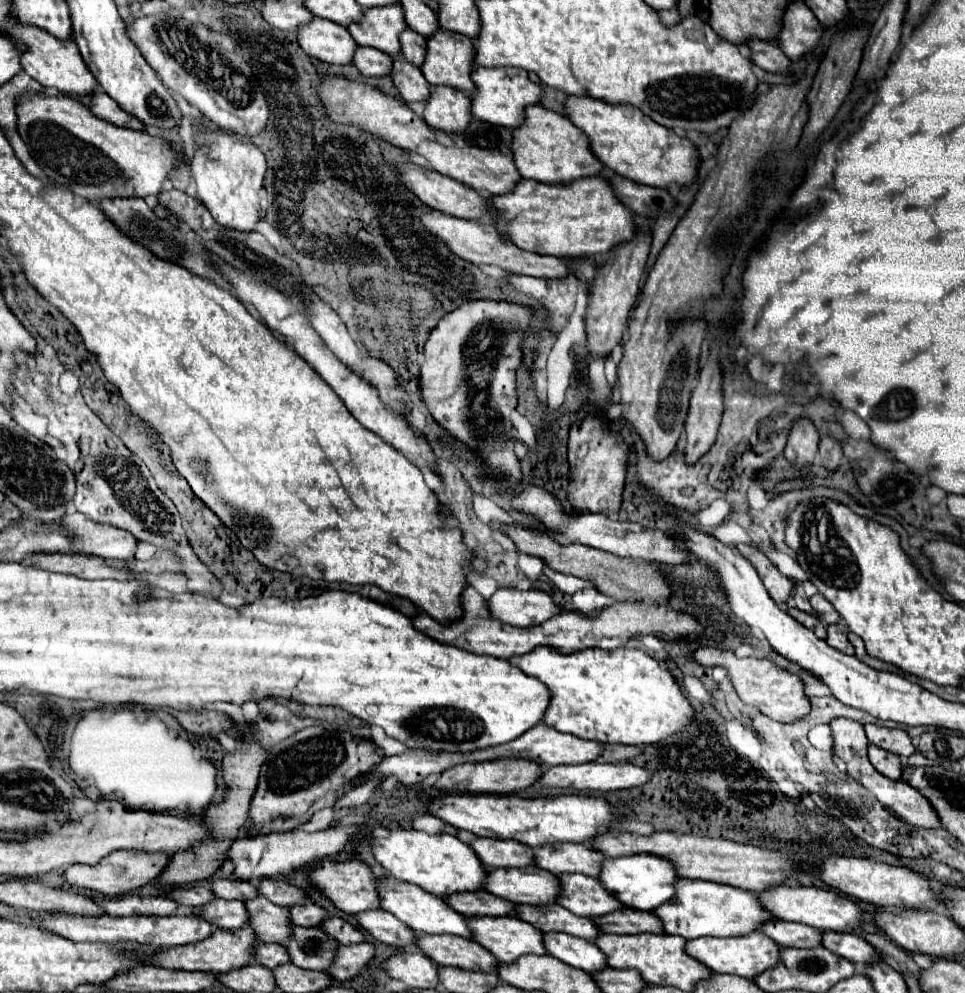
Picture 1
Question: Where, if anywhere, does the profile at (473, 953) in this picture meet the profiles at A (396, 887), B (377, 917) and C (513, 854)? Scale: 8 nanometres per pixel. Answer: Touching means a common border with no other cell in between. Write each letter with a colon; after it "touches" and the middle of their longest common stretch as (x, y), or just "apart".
A: touches (446, 933)
B: touches (416, 941)
C: apart

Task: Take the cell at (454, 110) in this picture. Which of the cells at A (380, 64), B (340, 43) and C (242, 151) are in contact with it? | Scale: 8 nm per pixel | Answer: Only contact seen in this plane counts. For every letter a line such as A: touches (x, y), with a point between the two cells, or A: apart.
A: apart
B: apart
C: apart

